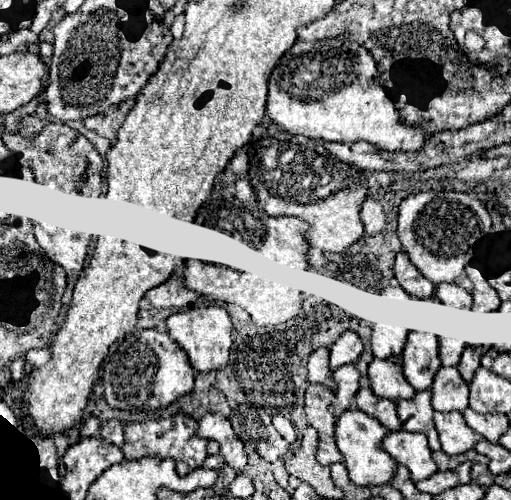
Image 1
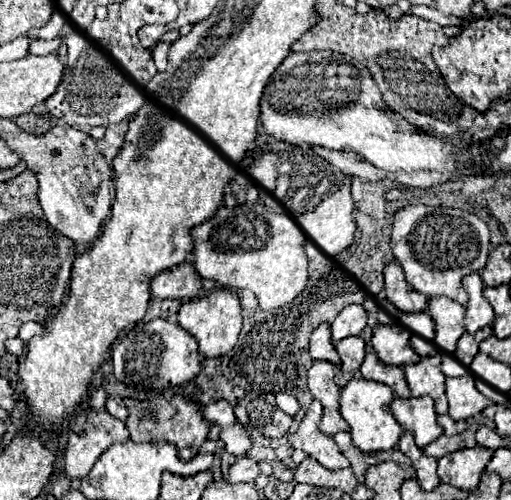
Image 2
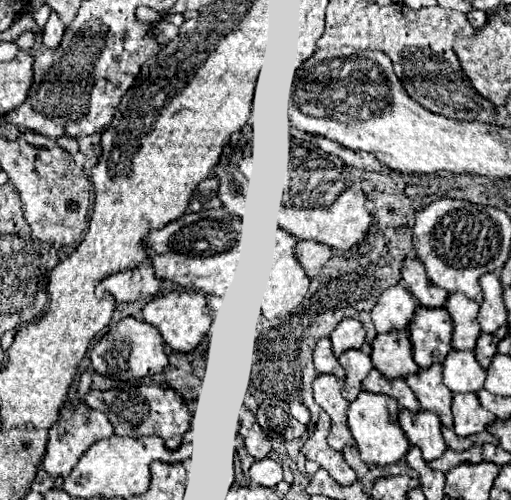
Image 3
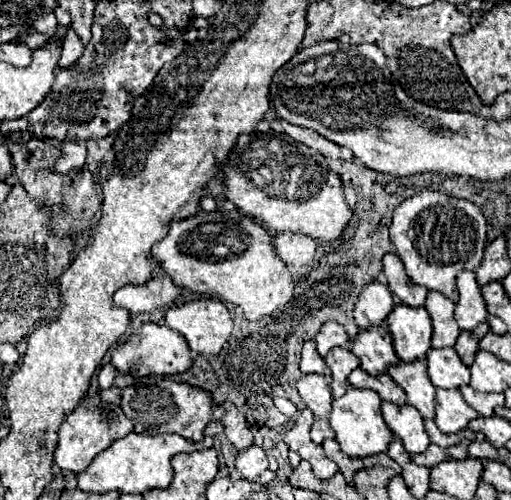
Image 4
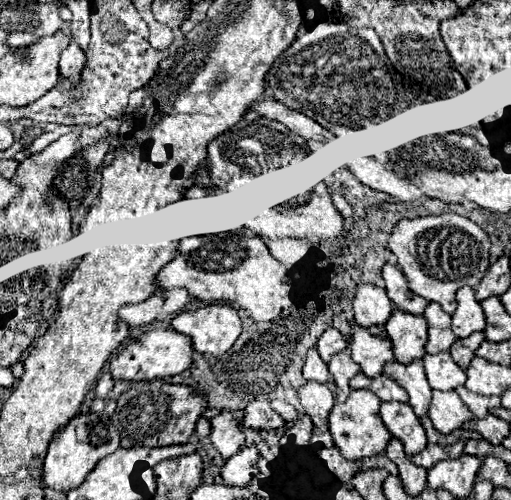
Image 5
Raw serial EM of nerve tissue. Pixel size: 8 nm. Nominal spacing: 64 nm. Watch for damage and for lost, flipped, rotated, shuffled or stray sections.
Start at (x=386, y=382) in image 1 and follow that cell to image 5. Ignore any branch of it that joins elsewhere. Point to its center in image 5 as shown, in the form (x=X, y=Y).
(x=372, y=347)

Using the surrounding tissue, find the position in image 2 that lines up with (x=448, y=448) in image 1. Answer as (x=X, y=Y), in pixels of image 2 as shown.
(x=457, y=414)

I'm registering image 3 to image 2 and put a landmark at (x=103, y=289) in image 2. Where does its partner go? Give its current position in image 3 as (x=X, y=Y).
(x=80, y=295)

